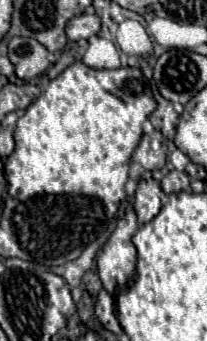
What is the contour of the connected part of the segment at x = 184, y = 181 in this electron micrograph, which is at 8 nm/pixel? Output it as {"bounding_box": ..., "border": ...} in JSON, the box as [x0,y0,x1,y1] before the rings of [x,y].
{"bounding_box":[162,171,190,195],"border":[[[170,171],[164,179],[162,179],[162,191],[166,195],[170,193],[180,193],[180,191],[188,191],[190,189],[190,177],[184,171]]]}

